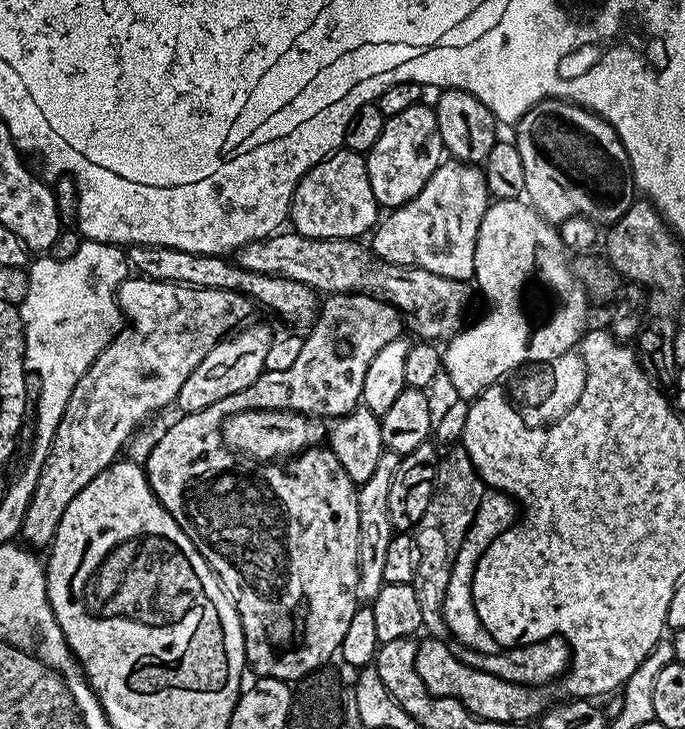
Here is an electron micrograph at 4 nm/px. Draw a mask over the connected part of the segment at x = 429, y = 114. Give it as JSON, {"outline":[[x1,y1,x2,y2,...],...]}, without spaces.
{"outline":[[417,102,387,117,378,142,374,142,372,151,366,156,370,186,377,205,381,209,391,210,410,203,436,173,445,152,435,111,429,105,427,108,424,102]]}

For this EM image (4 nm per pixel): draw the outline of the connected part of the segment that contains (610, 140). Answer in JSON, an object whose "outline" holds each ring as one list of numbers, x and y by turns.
{"outline":[[549,98,539,100,521,116,516,130,514,143,522,154,525,197,544,219,554,226,579,214,598,224,616,220,617,211,599,210,593,206,593,194,575,183,596,183,597,190,606,198,616,198,623,192,630,168,628,152,608,121,581,104]]}

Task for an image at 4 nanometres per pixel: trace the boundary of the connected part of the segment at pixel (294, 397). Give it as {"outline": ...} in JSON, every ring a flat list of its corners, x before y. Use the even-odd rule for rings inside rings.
{"outline":[[335,294,329,295,327,297,328,300,325,304,320,304,318,311,324,316,324,320,314,320,314,323,311,325,312,328,308,328,306,335,311,338,311,340,320,340,320,344,312,344,312,348,324,348,324,352,316,352,316,356,308,356,308,360,295,360,289,368,285,368,283,372,268,372,267,374,263,374,248,388,242,389,241,392,230,394,229,397,222,398,221,401,214,402,213,405,206,406,205,409,200,409,197,412,189,412,187,414,181,415,179,418,180,421,177,424,172,424,168,429,165,430,164,433,160,436,160,441,157,442,156,445,152,448,152,453,148,456,148,464,146,463,146,471,148,473,148,484,152,488,152,492,155,496,160,499,160,505,164,507,172,517,179,522,181,528,183,528,186,535,188,535,191,540,194,542,194,546,196,549,202,554,202,558,211,566,212,571,216,573,216,577,219,578,220,583,224,585,224,591,227,592,228,597,232,599,233,604,236,605,237,612,240,613,240,624,244,628,244,654,245,657,250,661,251,667,252,664,256,667,254,670,256,676,273,676,274,678,278,678,279,680,285,682,299,682,304,679,305,676,317,671,321,667,320,664,323,662,327,656,334,657,337,655,338,649,341,647,344,636,346,636,347,626,350,624,351,616,357,610,358,607,358,599,356,596,356,584,359,582,359,518,358,518,358,502,359,498,357,496,357,485,352,483,352,479,350,478,350,474,346,474,346,470,342,466,342,462,338,462,338,458,332,453,331,447,328,446,317,446,315,448,305,448,303,452,291,457,287,461,287,463,283,464,280,462,257,462,249,457,240,455,239,452,233,452,231,448,228,447,224,442,224,437,222,435,222,425,224,423,224,419,227,416,231,416,234,412,245,412,246,410,250,410,251,408,275,408,277,412,302,412,306,416,314,416,317,418,329,418,328,416,332,416,331,418,339,418,341,416,348,415,349,412,352,411,353,408,357,407,361,403,362,400,362,382,366,382,366,370,370,366,370,362,374,358,374,354,378,354,378,350,382,350,382,346,386,346,386,342,390,342,391,340,397,339,401,335,400,332,400,323,402,324,402,317,399,312,396,311,395,308,392,307,391,304,384,303,383,300,376,299,375,296,366,296,363,294,357,294,355,298,352,300,339,300],[284,372,288,375,288,392,284,392]]}

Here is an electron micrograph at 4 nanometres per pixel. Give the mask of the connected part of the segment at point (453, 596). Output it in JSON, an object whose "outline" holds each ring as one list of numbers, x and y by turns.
{"outline":[[486,488,484,490,474,520,462,540,461,548,450,569,447,592,442,604,443,625,447,633,450,632,458,640,463,636,477,636,480,640,486,640,490,636,489,630,484,627,480,618,480,610,476,606,473,594,473,574,474,570,479,567,482,554,492,545,494,538,511,528,517,518,518,506,511,496,496,489]]}

